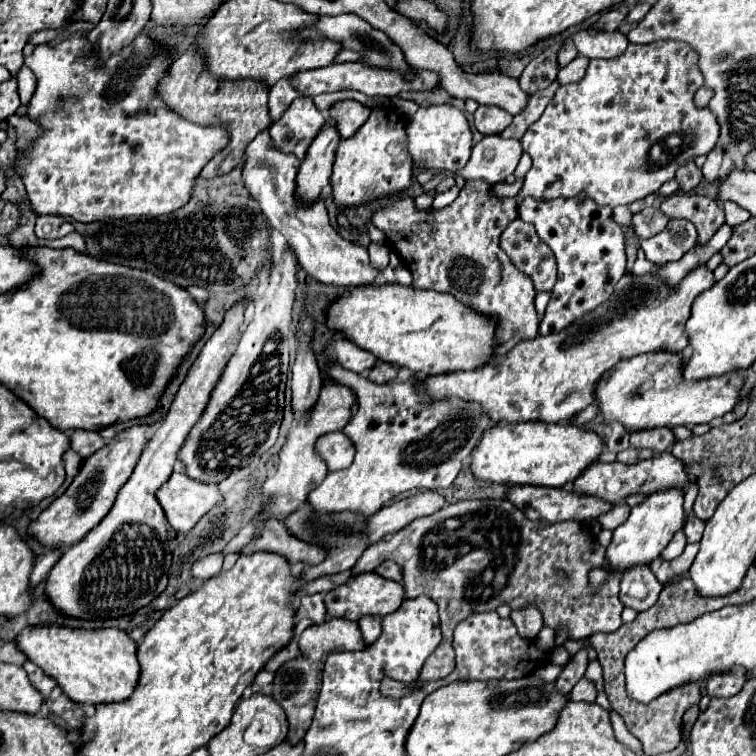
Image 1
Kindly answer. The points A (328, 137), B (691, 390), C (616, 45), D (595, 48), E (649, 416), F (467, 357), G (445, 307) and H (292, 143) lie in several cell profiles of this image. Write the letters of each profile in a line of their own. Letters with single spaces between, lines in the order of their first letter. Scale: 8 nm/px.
A
B E
C D
F G
H

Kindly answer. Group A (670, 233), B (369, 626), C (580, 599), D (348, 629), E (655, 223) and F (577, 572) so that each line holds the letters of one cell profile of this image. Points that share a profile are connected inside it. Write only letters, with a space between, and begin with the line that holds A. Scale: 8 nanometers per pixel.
A
B
C F
D
E

